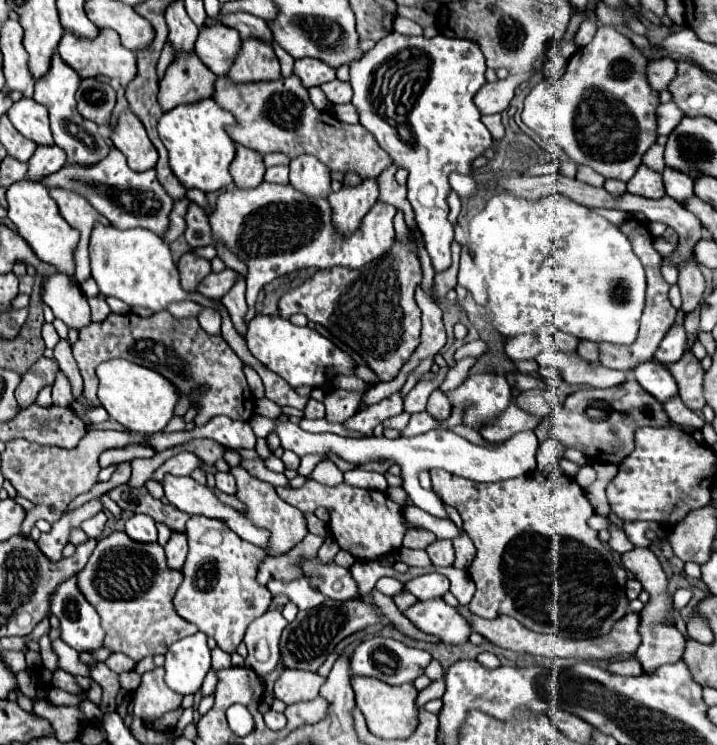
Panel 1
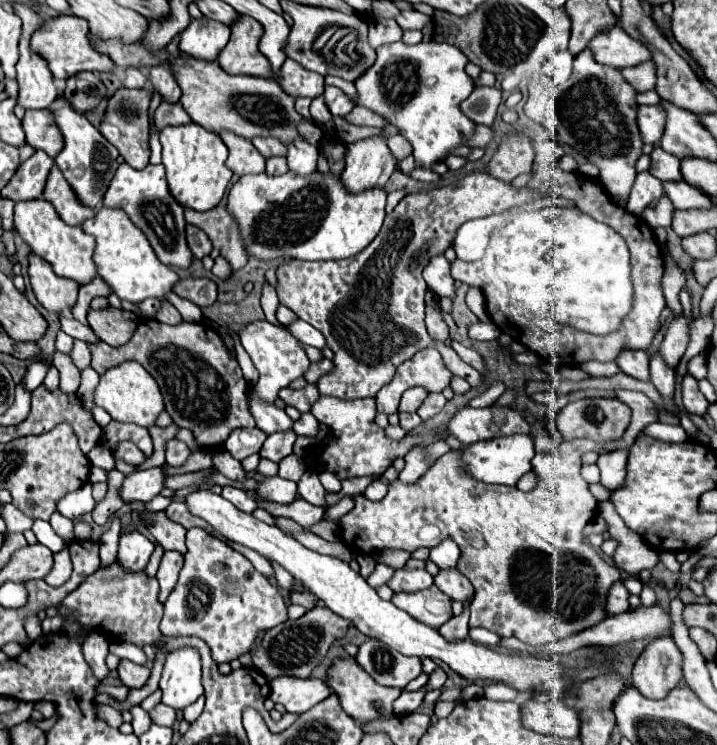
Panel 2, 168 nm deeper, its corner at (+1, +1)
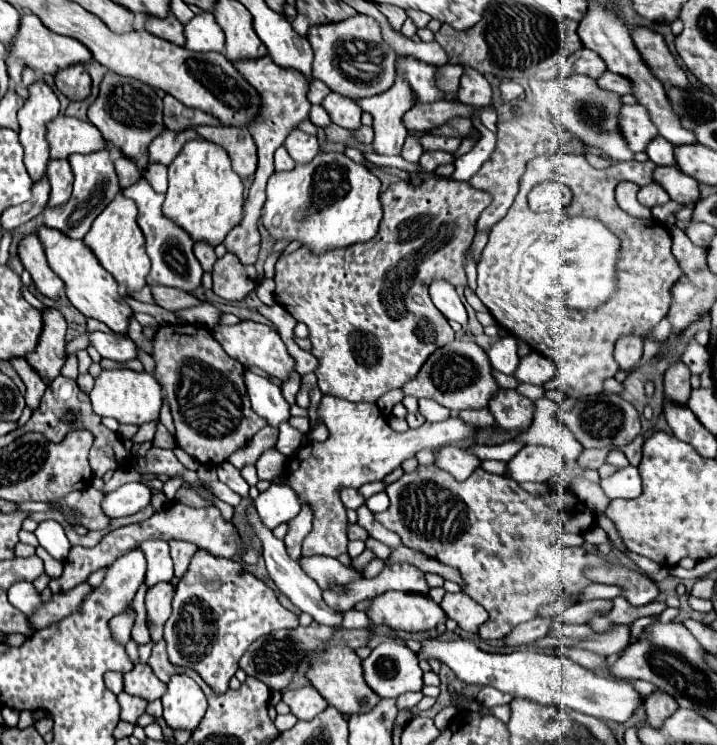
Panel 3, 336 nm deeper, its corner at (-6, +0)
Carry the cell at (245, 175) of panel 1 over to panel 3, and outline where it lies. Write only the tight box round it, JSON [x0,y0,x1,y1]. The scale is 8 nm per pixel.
[195,125,257,179]

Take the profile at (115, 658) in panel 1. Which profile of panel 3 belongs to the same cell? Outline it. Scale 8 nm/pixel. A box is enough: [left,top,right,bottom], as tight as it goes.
[125,663,167,701]

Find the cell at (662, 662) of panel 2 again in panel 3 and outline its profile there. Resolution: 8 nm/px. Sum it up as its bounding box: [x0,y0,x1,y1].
[645,689,679,727]

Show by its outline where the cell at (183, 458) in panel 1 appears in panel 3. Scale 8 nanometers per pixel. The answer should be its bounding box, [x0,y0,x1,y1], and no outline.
[103,483,151,517]

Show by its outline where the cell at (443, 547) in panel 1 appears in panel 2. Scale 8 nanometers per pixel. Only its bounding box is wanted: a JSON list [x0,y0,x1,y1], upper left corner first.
[434,568,474,604]

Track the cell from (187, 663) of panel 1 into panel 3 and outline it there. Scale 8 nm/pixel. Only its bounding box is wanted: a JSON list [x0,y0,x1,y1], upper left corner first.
[163,673,207,729]

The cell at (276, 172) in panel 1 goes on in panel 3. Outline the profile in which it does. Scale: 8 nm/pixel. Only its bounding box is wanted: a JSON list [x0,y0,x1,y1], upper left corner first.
[275,147,295,171]

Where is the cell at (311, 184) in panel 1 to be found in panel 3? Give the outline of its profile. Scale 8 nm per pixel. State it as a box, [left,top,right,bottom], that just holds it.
[285,129,319,163]

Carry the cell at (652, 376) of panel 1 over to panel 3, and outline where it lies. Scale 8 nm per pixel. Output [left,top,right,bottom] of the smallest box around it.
[615,335,643,371]

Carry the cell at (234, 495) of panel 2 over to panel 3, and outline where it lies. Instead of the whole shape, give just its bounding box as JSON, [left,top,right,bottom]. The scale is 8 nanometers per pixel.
[245,505,341,627]

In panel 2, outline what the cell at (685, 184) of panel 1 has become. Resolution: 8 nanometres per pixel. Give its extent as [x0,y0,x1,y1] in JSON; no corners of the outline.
[650,144,682,182]

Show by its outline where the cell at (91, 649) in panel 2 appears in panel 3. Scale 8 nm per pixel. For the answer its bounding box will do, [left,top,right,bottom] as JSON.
[105,671,123,695]

